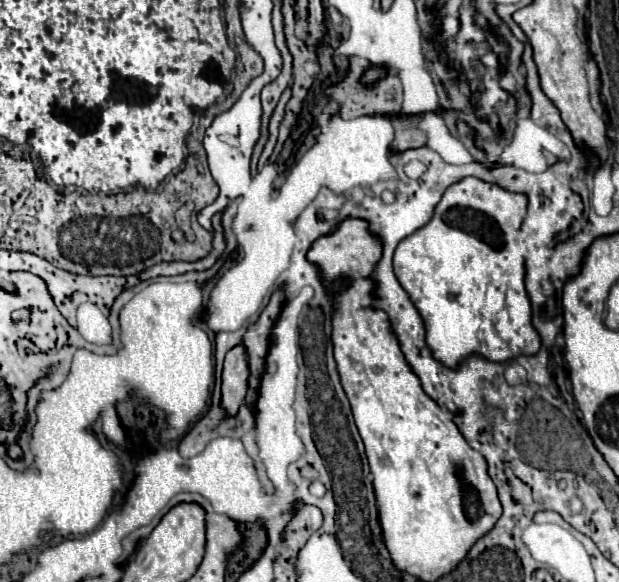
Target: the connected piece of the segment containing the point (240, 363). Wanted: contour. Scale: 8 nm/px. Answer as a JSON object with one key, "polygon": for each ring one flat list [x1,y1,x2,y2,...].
{"polygon":[[236,346,228,352,224,360,222,372,222,408,230,414,236,414,242,400,246,398,246,378,248,378,248,362,244,346]]}

